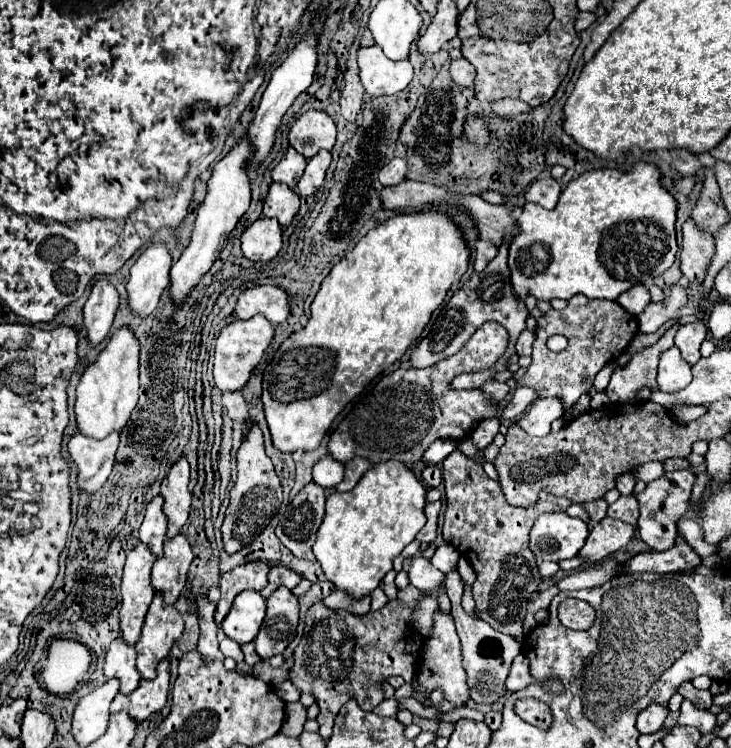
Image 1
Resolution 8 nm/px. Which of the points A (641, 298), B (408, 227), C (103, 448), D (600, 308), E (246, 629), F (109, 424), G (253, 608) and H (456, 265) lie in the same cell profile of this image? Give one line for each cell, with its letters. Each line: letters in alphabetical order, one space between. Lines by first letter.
A
B H
C
D
E G
F

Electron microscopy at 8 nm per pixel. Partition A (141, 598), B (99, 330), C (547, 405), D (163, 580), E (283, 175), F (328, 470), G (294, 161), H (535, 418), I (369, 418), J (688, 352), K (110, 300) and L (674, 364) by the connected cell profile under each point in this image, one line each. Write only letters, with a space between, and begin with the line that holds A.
A
B K
C H
D
E G
F
I
J
L

